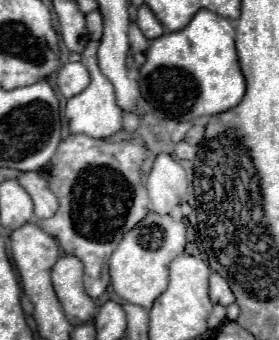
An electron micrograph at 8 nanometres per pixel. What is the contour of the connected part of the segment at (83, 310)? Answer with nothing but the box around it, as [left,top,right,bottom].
[52,256,96,324]

